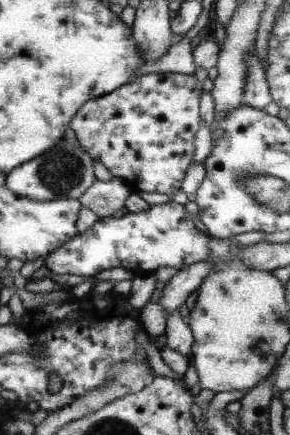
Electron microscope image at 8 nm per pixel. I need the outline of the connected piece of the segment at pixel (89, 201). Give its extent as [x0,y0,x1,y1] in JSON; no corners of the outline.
[78,176,132,217]

